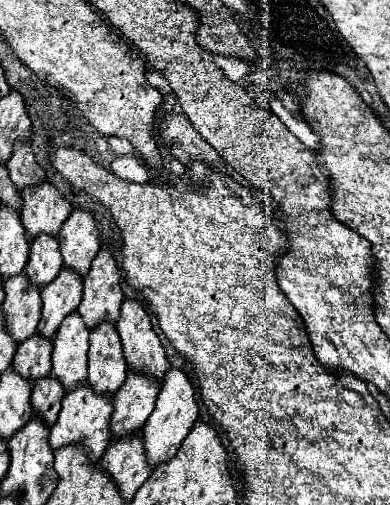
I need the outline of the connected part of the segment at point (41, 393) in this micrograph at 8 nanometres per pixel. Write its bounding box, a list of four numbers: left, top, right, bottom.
[31,377,65,425]

